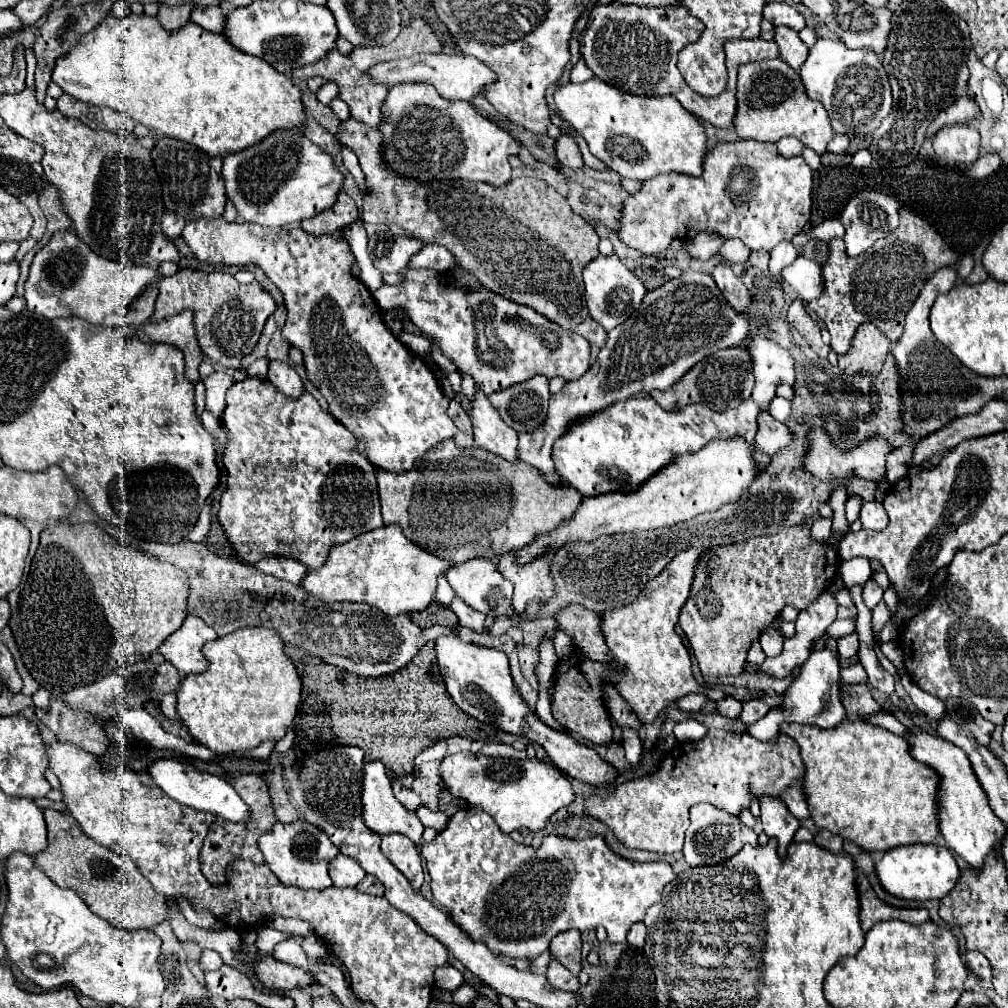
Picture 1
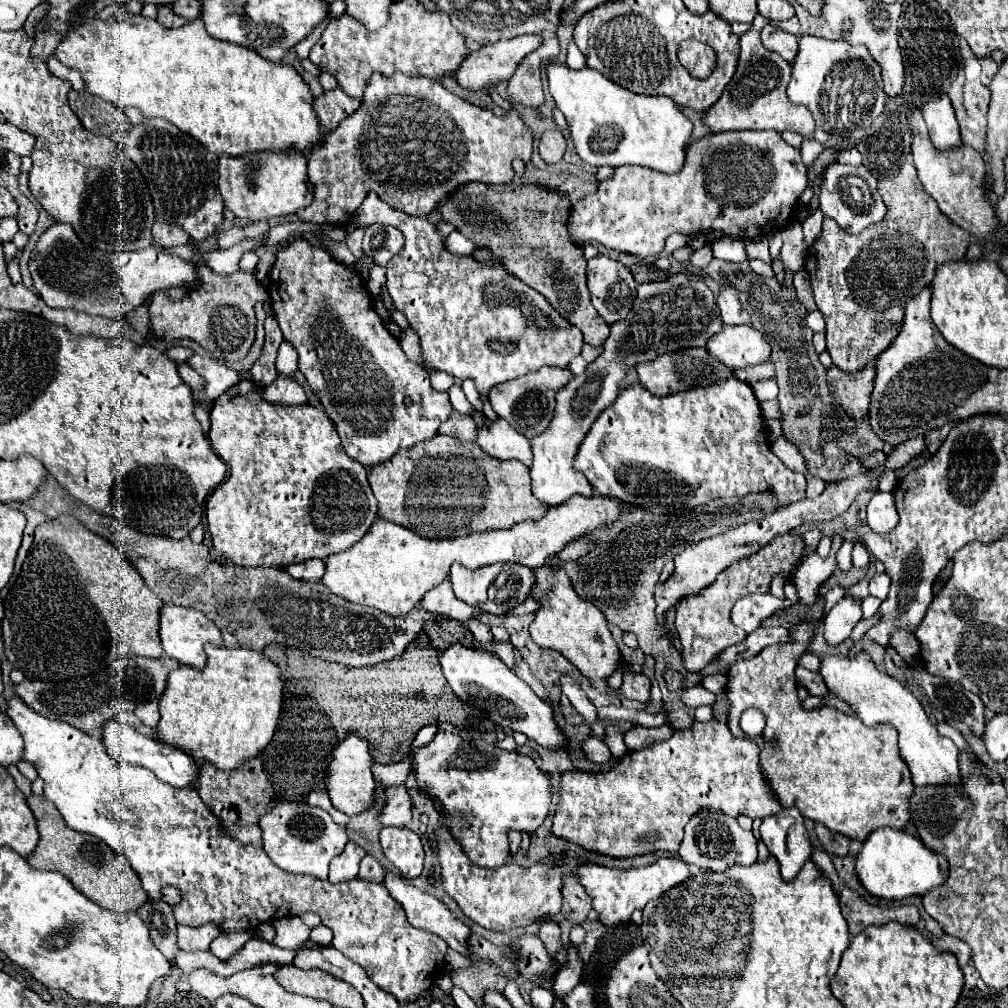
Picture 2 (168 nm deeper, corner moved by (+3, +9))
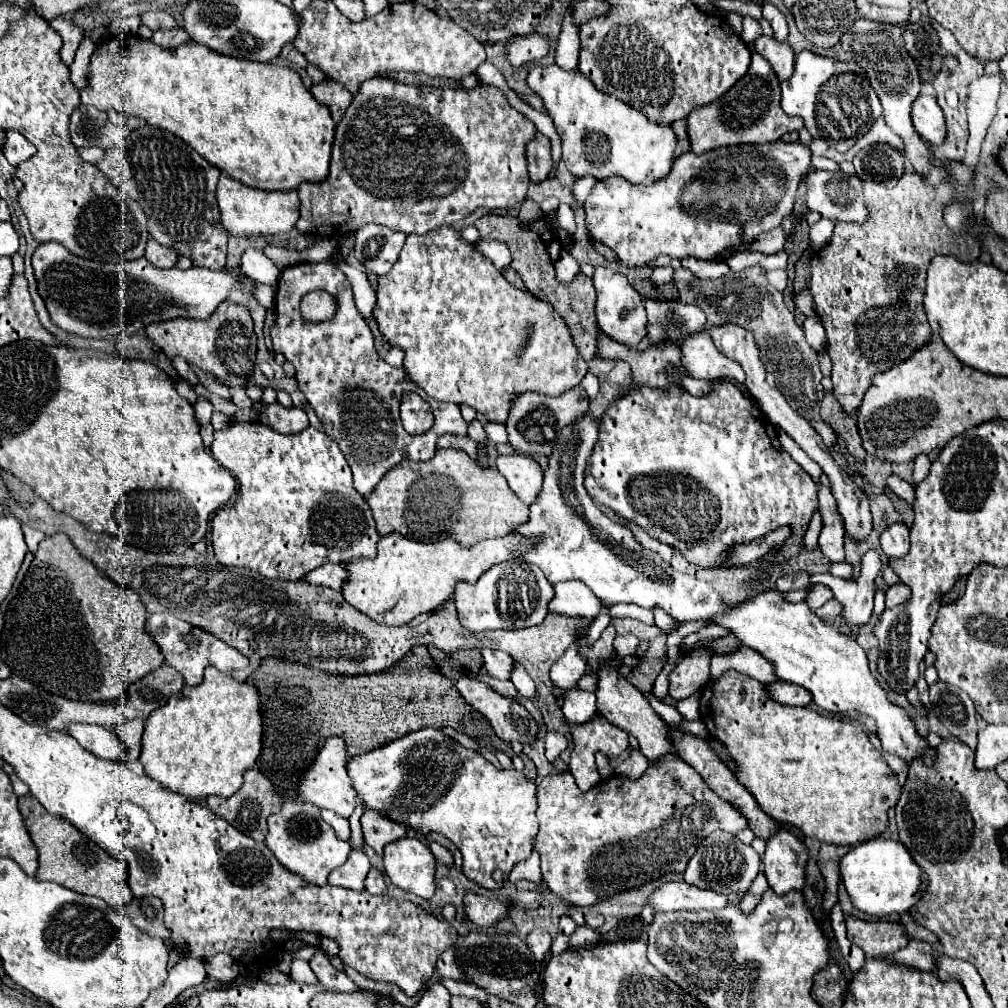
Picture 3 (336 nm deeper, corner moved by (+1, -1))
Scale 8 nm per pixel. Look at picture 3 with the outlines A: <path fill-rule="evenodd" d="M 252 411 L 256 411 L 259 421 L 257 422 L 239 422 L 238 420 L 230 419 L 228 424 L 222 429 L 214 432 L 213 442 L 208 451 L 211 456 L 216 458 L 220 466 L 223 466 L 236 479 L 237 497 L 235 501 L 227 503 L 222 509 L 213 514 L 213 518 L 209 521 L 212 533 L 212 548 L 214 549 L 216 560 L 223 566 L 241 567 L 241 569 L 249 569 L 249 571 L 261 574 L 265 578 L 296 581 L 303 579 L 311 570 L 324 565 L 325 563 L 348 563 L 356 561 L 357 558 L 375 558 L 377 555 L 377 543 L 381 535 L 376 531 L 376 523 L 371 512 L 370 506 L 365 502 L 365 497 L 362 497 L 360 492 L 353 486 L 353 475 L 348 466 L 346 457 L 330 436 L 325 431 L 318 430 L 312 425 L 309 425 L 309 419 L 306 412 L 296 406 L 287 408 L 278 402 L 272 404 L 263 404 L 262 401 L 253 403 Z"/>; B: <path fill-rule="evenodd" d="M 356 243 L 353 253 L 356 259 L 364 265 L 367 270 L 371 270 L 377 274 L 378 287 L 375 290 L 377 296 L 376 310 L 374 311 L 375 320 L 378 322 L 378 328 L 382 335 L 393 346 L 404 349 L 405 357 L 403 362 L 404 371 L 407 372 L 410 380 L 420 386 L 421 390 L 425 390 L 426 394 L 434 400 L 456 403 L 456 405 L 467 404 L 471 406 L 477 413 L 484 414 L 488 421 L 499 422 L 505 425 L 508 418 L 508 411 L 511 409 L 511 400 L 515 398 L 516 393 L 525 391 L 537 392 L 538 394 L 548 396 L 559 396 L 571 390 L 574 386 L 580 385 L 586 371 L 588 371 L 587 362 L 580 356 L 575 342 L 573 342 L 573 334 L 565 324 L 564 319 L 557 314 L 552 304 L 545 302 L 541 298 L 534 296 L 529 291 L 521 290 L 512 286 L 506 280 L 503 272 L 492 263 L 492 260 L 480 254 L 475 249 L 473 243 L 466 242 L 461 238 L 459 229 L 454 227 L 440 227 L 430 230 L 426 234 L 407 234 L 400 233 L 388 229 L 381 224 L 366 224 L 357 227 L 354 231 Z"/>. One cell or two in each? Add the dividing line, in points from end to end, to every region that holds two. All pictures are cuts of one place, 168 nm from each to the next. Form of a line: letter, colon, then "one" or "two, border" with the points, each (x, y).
A: two, border (259, 421), (281, 433), (297, 433), (309, 425)
B: two, border (405, 235), (404, 243), (396, 262), (388, 271), (378, 276)

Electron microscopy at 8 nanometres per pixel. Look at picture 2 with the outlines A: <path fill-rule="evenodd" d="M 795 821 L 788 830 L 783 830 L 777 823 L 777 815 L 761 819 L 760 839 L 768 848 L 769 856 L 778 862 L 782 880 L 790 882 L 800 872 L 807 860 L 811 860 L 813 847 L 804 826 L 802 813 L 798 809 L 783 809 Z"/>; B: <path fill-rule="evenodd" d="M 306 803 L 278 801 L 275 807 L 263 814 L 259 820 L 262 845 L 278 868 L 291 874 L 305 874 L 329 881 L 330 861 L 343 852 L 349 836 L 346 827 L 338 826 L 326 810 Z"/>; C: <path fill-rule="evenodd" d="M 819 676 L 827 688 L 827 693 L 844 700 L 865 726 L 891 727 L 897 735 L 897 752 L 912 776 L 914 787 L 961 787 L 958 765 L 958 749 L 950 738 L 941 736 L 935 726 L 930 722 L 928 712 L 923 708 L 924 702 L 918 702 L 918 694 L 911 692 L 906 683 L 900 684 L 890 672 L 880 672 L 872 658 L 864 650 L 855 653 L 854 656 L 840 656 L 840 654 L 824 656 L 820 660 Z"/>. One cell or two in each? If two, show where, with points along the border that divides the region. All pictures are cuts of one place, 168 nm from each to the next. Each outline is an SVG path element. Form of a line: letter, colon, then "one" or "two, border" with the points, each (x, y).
A: one
B: one
C: one

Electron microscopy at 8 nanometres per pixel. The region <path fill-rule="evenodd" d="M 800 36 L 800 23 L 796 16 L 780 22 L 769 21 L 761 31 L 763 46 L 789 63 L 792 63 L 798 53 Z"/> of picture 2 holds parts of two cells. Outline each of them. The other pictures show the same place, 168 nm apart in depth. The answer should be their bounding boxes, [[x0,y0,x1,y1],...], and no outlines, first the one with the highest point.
[[769,16,801,38],[761,23,799,63]]

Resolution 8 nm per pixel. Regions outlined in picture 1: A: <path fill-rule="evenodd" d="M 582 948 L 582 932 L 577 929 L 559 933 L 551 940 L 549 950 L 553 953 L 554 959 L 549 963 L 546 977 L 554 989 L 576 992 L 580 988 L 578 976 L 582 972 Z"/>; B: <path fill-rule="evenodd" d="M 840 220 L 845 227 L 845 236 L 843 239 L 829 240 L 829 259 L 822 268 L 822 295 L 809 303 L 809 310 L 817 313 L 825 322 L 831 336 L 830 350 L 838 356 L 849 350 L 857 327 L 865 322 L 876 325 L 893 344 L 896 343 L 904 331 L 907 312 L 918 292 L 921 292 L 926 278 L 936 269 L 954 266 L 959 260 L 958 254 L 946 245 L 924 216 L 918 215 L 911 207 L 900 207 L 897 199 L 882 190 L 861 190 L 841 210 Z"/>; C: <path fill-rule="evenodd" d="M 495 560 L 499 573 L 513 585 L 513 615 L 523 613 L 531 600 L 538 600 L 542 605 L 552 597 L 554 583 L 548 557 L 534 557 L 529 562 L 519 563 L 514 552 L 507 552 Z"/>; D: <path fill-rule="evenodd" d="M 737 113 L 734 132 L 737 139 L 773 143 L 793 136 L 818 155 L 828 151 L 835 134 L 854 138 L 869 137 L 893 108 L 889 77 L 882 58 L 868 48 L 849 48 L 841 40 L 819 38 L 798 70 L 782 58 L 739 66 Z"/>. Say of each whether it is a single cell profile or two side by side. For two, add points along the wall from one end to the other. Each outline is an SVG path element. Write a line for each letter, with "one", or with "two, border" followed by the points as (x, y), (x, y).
A: two, border (554, 958), (566, 967), (577, 977)
B: two, border (901, 207), (898, 225), (859, 255), (850, 256), (845, 251), (843, 239)
C: one
D: two, border (798, 70), (805, 91), (822, 104), (828, 115), (832, 130), (836, 133)

